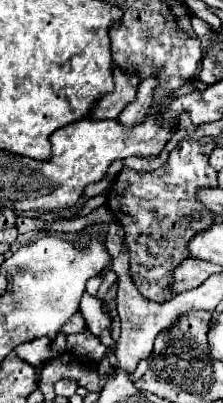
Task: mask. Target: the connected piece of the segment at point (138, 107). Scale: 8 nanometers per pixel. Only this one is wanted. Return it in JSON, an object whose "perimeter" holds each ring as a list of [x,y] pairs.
{"perimeter":[[[145,79],[139,89],[137,89],[137,99],[133,103],[129,103],[117,117],[117,123],[121,125],[139,125],[143,123],[143,119],[147,117],[147,113],[151,111],[153,105],[153,89],[155,89],[155,79]]]}

